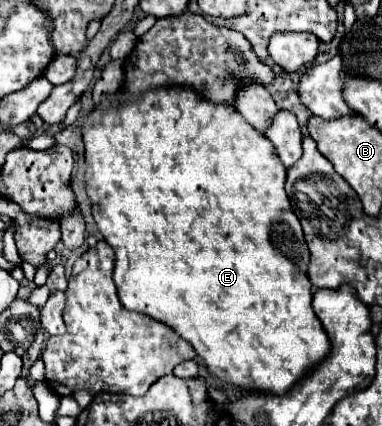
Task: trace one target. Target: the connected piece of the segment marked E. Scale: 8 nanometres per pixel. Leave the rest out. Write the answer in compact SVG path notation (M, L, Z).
M154 89L154 91L146 91L142 93L140 101L132 101L132 103L118 103L118 105L112 105L108 109L94 109L88 117L86 117L86 123L82 127L82 133L84 133L84 145L86 145L86 161L88 161L88 169L86 169L86 193L92 201L92 215L94 215L94 221L100 229L100 233L104 235L104 239L108 241L108 245L114 249L116 253L116 263L114 263L114 283L116 283L116 289L118 289L118 297L122 301L122 305L130 311L138 311L142 315L148 315L148 317L154 317L156 321L162 321L164 325L170 325L170 329L174 329L180 337L184 337L196 351L196 355L204 361L204 365L208 367L208 371L220 379L220 381L226 381L226 383L232 383L234 387L240 387L244 393L266 393L266 395L284 395L288 393L290 387L294 387L298 381L302 381L302 377L306 377L316 365L320 365L328 353L330 353L330 339L320 323L320 319L316 317L314 309L312 309L312 283L308 279L308 265L310 265L310 253L308 253L308 245L304 241L304 235L302 235L302 227L300 227L300 221L298 217L294 215L292 211L292 205L288 201L288 195L284 191L284 183L286 183L286 167L282 165L282 161L278 159L272 143L260 135L254 127L250 127L244 117L230 105L212 105L208 101L204 101L200 95L196 95L192 89Z

